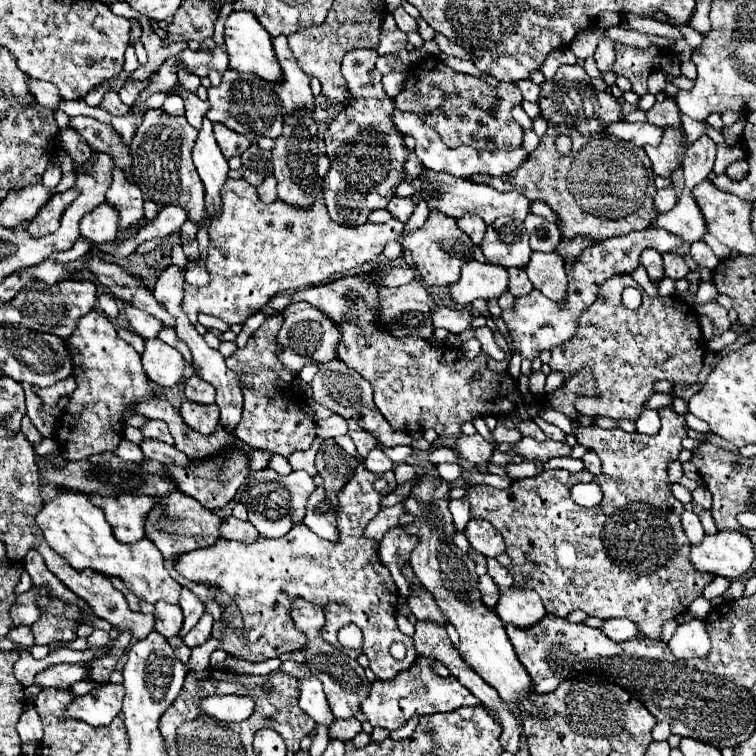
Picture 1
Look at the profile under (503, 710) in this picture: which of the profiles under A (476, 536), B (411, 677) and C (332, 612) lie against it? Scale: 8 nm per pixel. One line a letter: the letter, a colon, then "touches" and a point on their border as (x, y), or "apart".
A: apart
B: touches (467, 688)
C: touches (413, 646)

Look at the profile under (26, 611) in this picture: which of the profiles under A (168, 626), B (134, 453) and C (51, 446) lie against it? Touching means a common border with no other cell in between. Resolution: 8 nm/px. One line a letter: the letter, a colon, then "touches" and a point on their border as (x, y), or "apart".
A: apart
B: apart
C: apart

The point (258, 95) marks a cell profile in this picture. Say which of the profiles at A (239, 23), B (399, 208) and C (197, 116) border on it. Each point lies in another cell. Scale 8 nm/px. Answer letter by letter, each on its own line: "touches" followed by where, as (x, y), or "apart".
A: touches (251, 73)
B: apart
C: touches (208, 109)

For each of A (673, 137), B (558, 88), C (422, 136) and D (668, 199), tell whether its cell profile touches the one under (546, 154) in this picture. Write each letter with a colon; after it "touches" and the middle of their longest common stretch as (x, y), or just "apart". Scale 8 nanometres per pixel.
A: touches (650, 161)
B: touches (576, 129)
C: touches (500, 174)
D: touches (653, 204)

